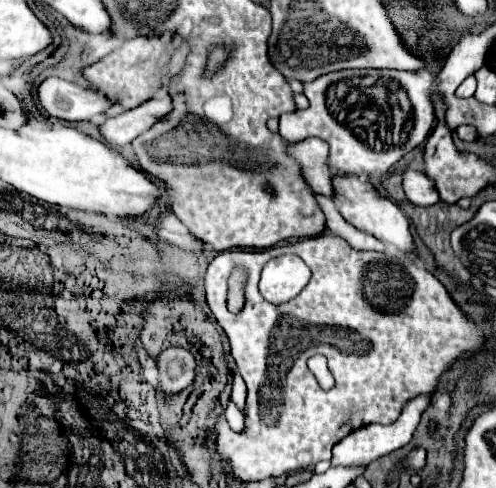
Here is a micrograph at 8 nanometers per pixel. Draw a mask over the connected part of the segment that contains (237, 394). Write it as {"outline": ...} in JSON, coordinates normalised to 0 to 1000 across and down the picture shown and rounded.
{"outline":[[[472,764],[472,777],[468,777],[468,822],[480,834],[488,834],[492,822],[496,822],[496,789],[492,789],[492,777],[480,764]]]}

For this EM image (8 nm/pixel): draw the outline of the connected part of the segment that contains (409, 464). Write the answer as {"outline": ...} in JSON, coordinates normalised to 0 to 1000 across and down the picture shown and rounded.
{"outline":[[[843,914],[831,922],[827,932],[823,932],[815,961],[835,961],[835,965],[847,965],[847,961],[855,957],[855,941],[859,941],[859,922],[849,914]]]}

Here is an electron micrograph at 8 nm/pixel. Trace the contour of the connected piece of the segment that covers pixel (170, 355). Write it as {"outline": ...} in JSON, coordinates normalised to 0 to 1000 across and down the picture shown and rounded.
{"outline":[[[339,711],[319,732],[319,777],[327,789],[327,801],[335,809],[359,805],[367,793],[383,789],[391,781],[391,732],[375,715]]]}

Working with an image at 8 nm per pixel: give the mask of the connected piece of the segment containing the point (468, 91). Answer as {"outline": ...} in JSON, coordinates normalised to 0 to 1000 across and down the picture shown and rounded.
{"outline":[[[952,150],[952,154],[944,154],[944,158],[931,166],[931,174],[919,182],[919,195],[956,195],[956,186],[960,186],[960,154]]]}

